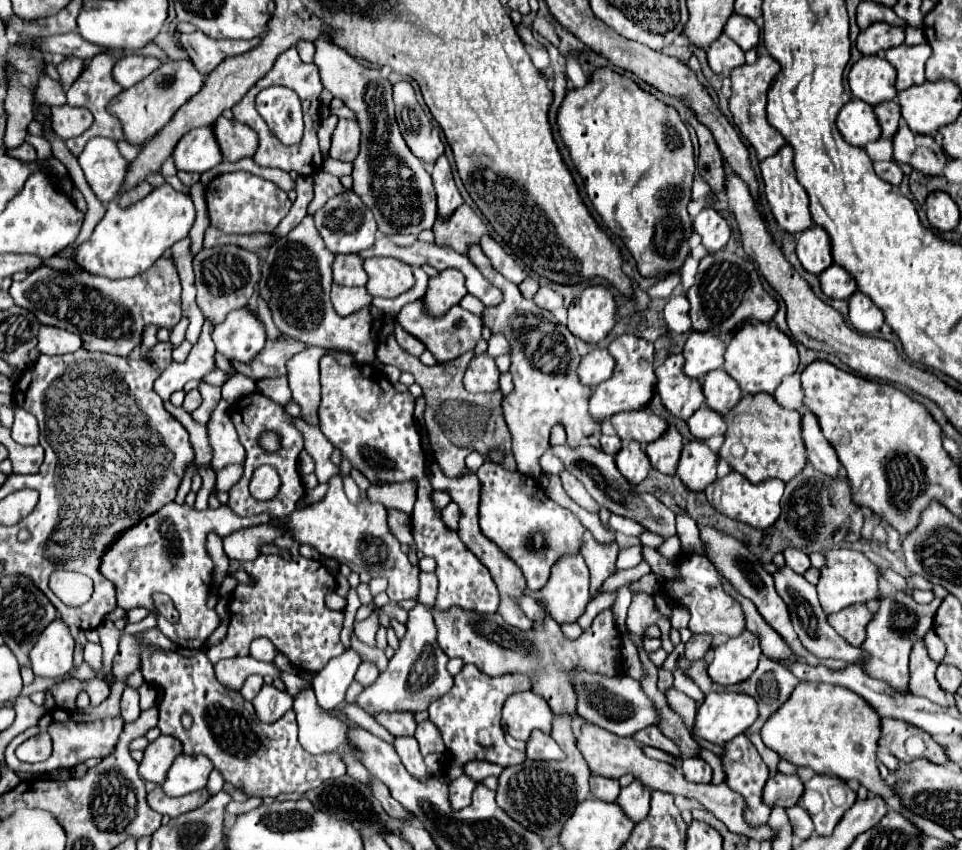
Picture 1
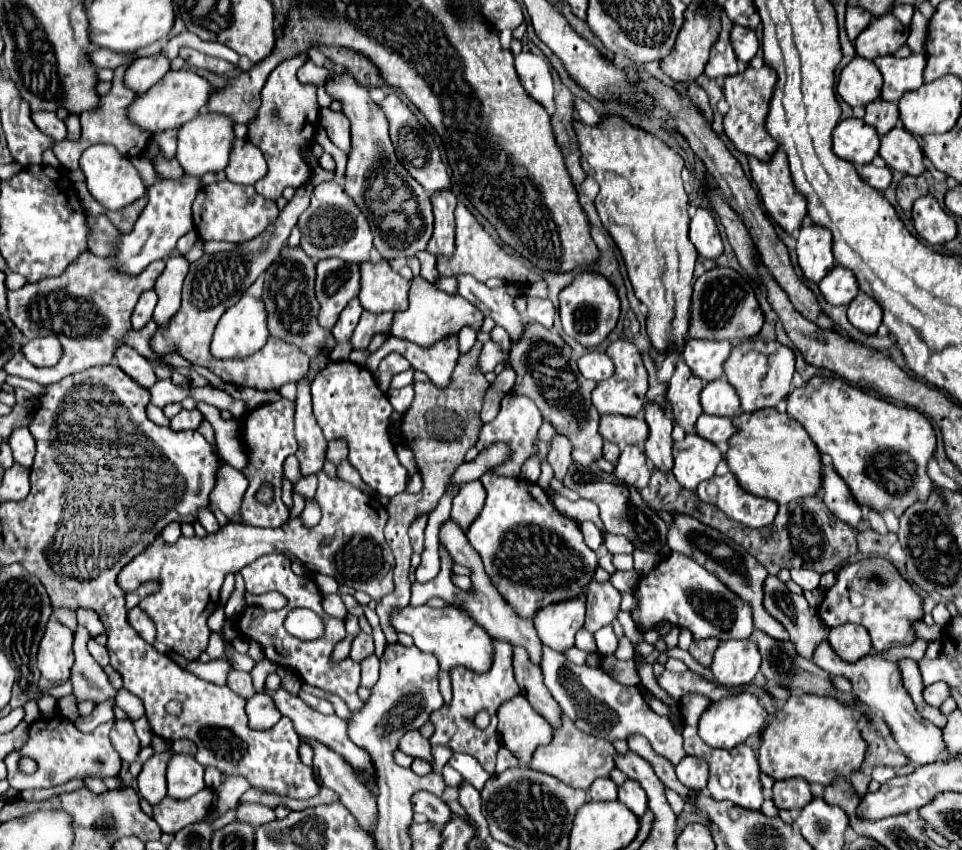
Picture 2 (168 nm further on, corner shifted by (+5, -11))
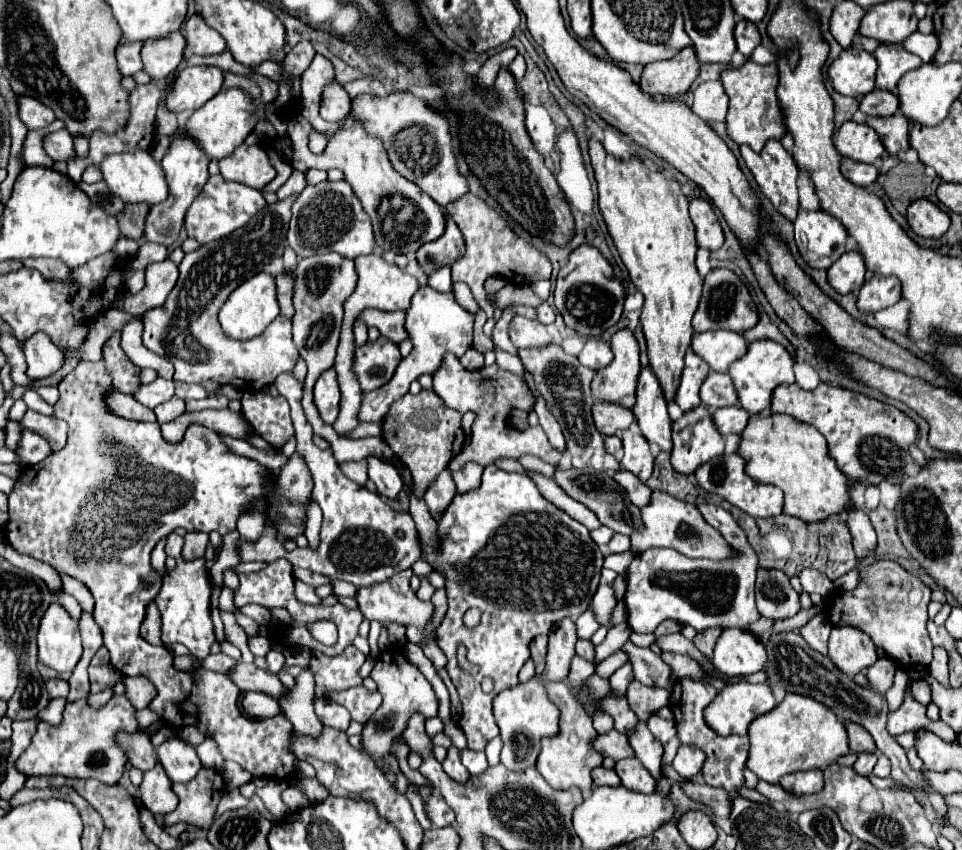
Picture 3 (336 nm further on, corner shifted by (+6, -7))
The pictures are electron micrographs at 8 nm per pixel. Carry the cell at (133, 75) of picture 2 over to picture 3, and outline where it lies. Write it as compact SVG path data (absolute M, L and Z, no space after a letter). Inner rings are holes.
M173 32L161 40L145 42L141 52L145 72L155 82L165 80L165 76L179 66L183 58L183 50L185 50L185 36L181 32Z

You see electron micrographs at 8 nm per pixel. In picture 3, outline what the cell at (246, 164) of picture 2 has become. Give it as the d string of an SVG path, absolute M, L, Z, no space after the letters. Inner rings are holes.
M241 144L237 152L227 156L225 160L219 160L219 168L225 180L239 182L255 190L263 190L277 176L267 152L261 146L247 144Z

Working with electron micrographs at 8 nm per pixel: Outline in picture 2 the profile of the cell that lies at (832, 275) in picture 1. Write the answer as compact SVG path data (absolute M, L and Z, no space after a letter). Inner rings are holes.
M842 266L832 268L832 272L828 272L818 286L826 302L832 306L848 306L858 294L858 284L854 274Z

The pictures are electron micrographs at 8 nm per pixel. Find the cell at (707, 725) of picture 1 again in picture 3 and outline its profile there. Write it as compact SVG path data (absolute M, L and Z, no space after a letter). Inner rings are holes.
M735 682L727 684L705 710L707 724L721 736L747 734L751 720L775 708L775 698L767 684Z

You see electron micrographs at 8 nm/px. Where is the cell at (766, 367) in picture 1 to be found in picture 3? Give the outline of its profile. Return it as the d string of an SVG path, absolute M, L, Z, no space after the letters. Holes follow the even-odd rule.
M755 340L755 342L751 342L749 352L743 358L739 358L731 364L729 374L731 374L735 390L739 394L739 406L745 408L749 414L757 414L757 412L771 406L771 394L773 394L775 386L795 382L793 360L791 360L789 352L773 340Z

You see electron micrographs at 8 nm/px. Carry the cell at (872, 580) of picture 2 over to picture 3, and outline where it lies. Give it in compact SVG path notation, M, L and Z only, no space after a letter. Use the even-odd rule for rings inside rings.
M881 560L861 574L861 582L851 592L835 592L827 598L827 618L835 626L855 626L863 630L875 646L883 648L907 672L915 666L931 664L931 638L927 632L927 604L931 588L897 562Z

